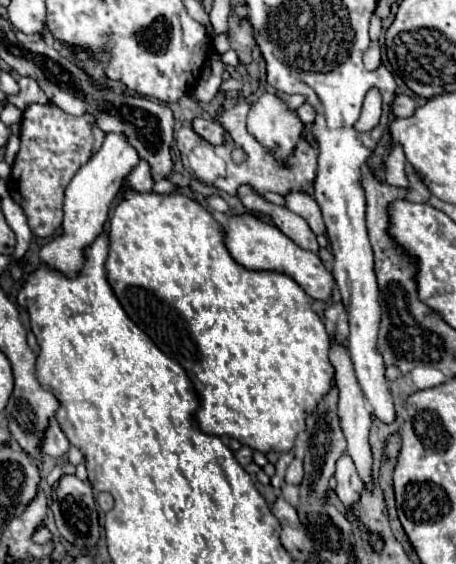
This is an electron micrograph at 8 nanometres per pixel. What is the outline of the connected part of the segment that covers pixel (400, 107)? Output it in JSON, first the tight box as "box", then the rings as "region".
{"box":[392,94,416,118],"region":[[[406,94],[396,96],[394,102],[392,102],[392,112],[394,112],[394,116],[398,116],[398,118],[410,116],[410,114],[414,114],[414,110],[416,110],[416,102],[414,102],[410,96],[406,96]]]}

